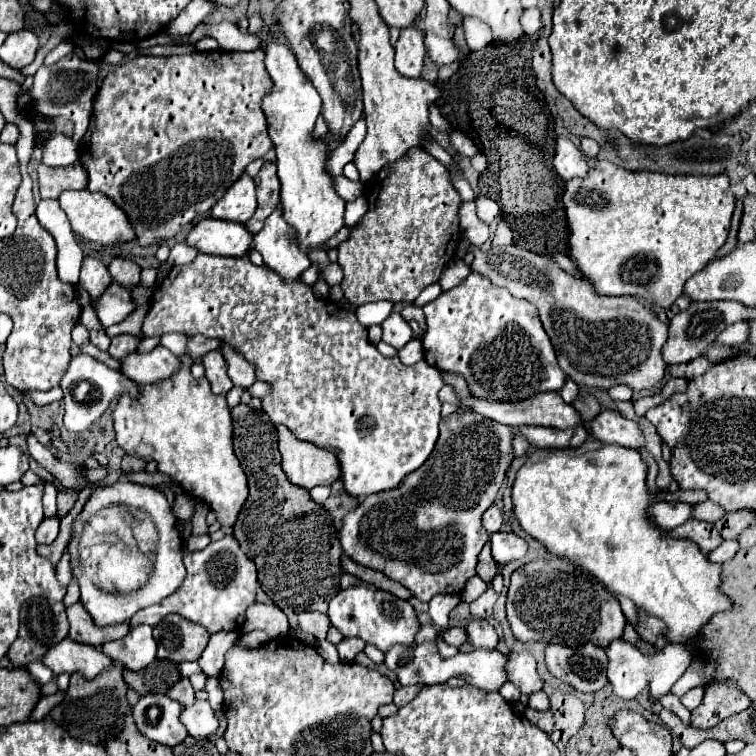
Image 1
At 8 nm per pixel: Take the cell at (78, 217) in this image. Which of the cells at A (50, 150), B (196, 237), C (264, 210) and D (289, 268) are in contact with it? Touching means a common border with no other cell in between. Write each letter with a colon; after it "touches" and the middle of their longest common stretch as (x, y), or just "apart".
A: apart
B: apart
C: apart
D: apart

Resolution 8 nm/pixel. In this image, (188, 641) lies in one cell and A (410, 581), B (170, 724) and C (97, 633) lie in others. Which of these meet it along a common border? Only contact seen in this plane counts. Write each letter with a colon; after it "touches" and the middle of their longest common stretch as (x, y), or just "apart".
A: apart
B: apart
C: apart

